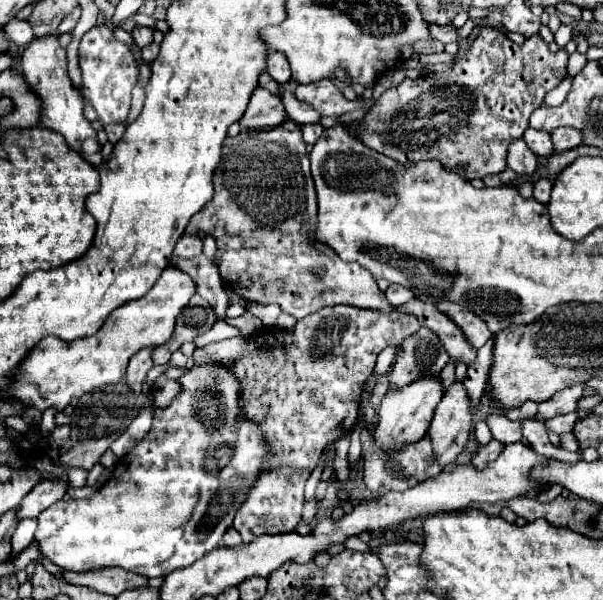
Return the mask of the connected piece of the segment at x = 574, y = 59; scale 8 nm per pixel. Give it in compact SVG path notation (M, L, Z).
M574 52L569 55L567 74L574 77L584 68L587 64L587 57L585 54L580 54L579 52Z

